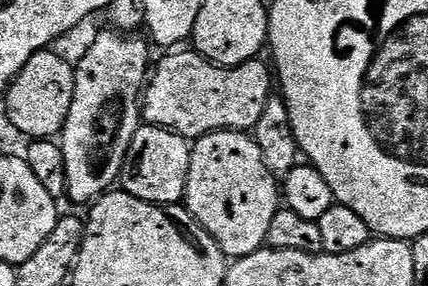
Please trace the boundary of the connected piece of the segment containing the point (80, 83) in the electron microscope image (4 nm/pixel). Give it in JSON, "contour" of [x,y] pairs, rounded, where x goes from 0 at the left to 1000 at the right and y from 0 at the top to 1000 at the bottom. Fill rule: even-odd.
{"contour":[[[248,108],[206,161],[203,185],[187,203],[185,224],[180,210],[173,227],[171,357],[161,371],[161,399],[143,465],[157,612],[154,682],[168,685],[185,713],[199,710],[196,717],[229,699],[276,633],[278,601],[287,591],[287,556],[311,497],[311,469],[320,469],[329,441],[329,339],[348,276],[348,227],[355,220],[355,171],[332,122]]]}

